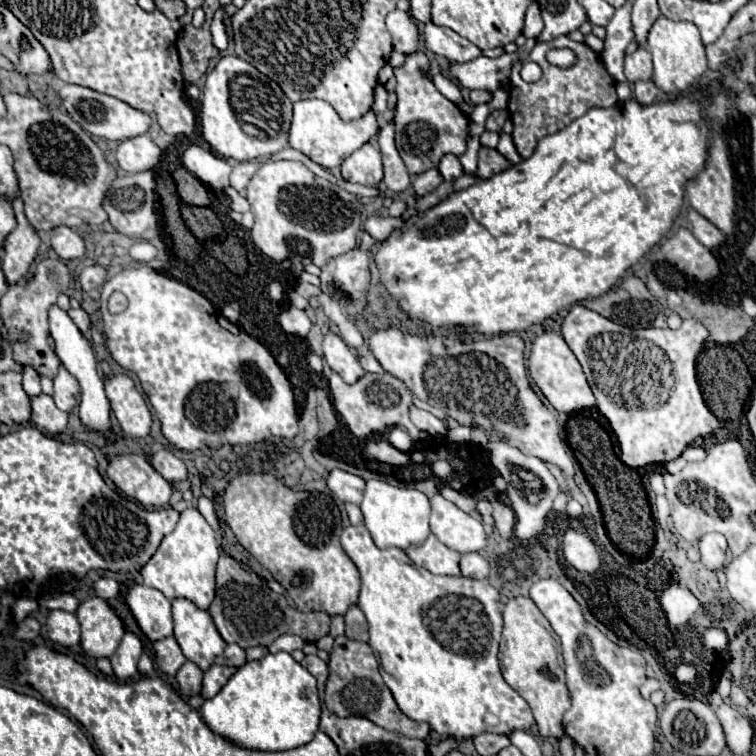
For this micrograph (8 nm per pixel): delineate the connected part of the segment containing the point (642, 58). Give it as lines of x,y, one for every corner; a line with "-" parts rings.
637,48
631,56
625,56
625,60
623,60
623,72
625,72
629,82
649,80
651,74
653,74
651,54
645,48

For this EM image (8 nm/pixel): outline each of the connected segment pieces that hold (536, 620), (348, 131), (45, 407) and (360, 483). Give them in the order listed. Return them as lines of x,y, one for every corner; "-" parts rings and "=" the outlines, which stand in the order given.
515,596
503,608
503,636
499,646
499,662
505,682
529,704
541,736
559,738
563,734
561,718
571,706
561,664
559,644
553,636
549,620
541,614
531,598
=
301,100
293,104
293,120
289,128
289,146
309,156
313,162
317,162
323,168
337,168
343,164
343,160
361,148
365,142
369,142
379,130
377,118
373,112
367,112
359,120
343,122
339,114
331,108
331,104
323,100
=
47,394
35,396
31,398
31,406
33,406
33,414
31,414
31,422
43,430
49,436
57,436
67,428
67,412
61,412
53,398
=
331,470
329,478
327,478
327,486
341,502
361,504
361,500
363,500
365,480
355,474
349,474
343,470

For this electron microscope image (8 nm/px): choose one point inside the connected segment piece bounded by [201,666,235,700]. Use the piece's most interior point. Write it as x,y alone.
216,676

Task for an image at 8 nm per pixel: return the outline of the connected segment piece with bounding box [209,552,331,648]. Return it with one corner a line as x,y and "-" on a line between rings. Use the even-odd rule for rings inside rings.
221,554
217,564
217,596
209,606
209,614
227,644
239,644
241,648
269,646
283,634
297,634
305,642
317,642
329,634
331,618
325,612
299,612
291,608
283,594
275,594
265,582
243,562
237,562
229,554

